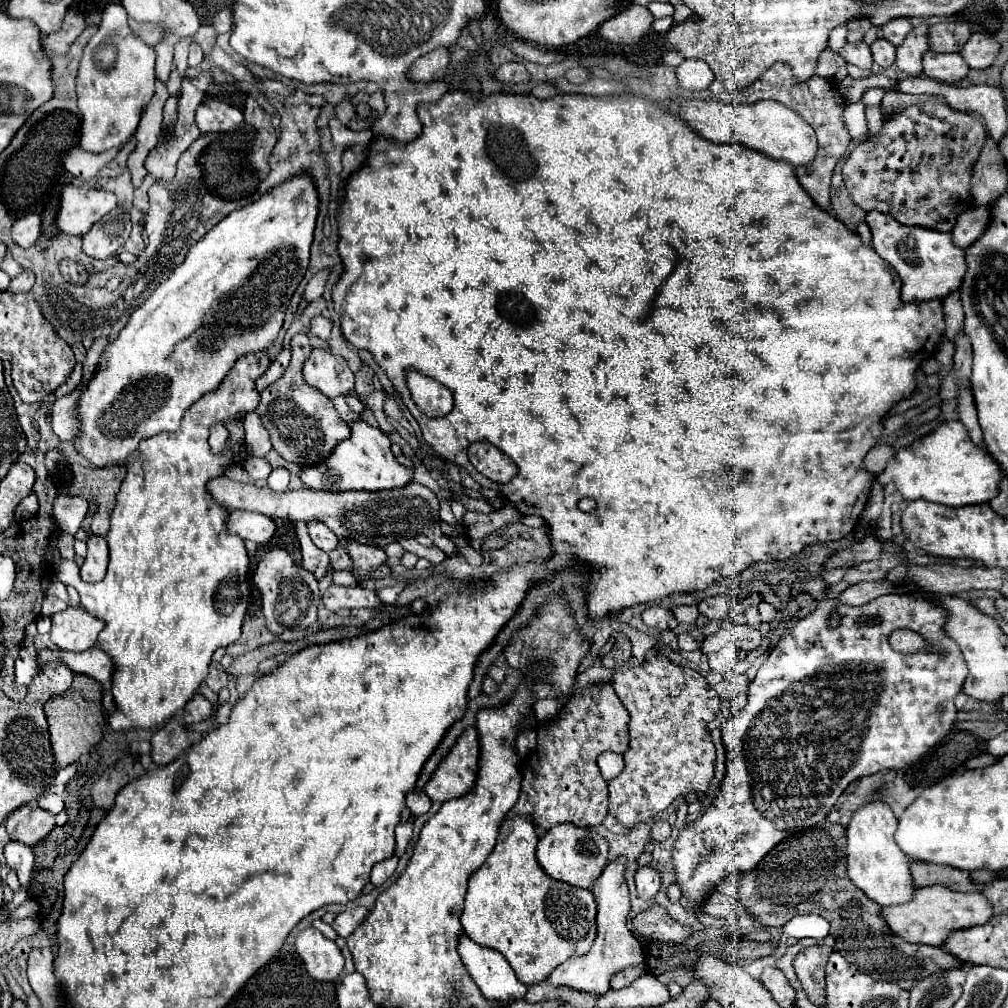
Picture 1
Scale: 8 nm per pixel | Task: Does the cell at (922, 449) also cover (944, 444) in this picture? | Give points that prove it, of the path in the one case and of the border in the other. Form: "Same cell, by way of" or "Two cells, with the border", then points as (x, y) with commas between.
Same cell, by way of (933, 452)

